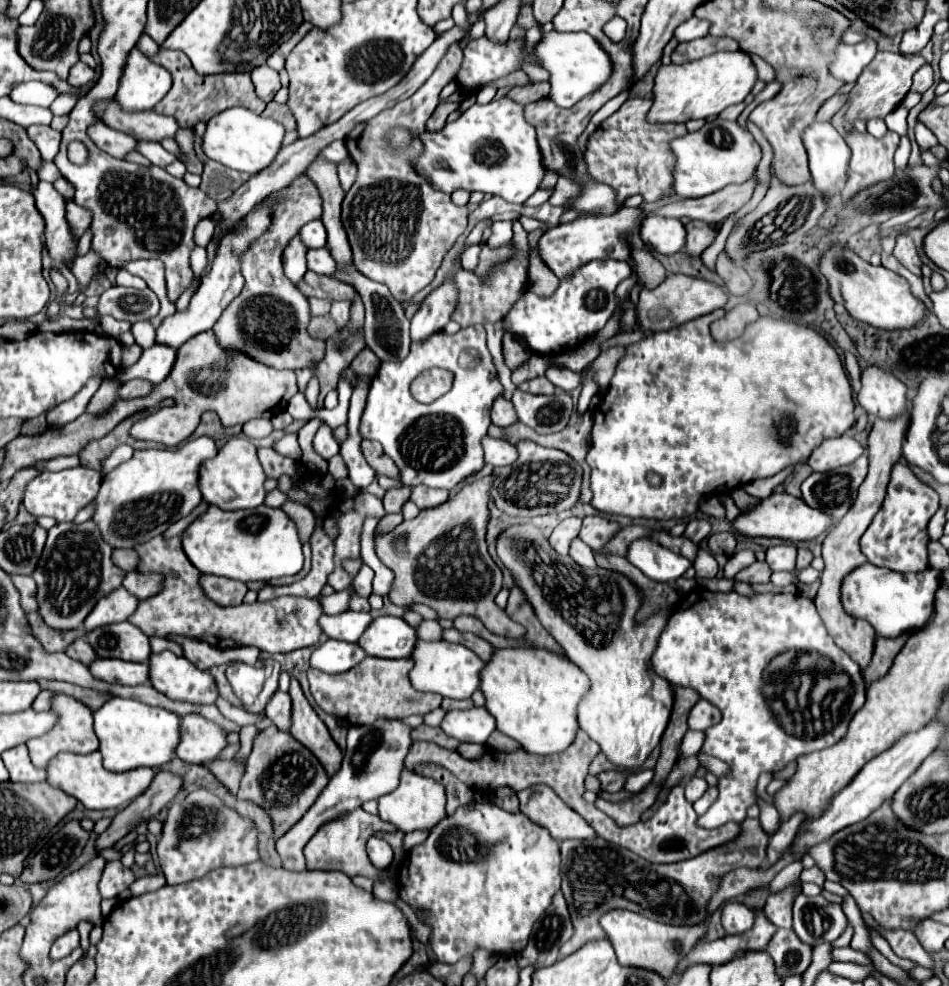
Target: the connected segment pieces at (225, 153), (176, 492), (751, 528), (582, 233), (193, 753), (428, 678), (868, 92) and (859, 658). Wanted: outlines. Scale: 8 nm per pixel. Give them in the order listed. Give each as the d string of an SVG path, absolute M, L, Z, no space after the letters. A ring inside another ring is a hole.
M231 107L227 111L215 115L207 123L201 149L207 155L207 159L211 159L211 161L217 161L235 171L245 171L249 175L255 175L275 159L275 155L281 149L281 141L283 141L281 123L255 115L253 111L249 111L245 107Z
M211 437L189 439L169 449L135 451L129 461L103 477L101 489L93 501L95 513L91 519L99 525L101 537L113 549L133 549L135 545L161 535L171 523L179 521L181 517L187 517L201 503L201 491L197 487L199 465L215 455L217 447ZM155 497L161 497L161 513L157 513L155 519L137 517L133 513L135 503L145 499L153 501Z
M771 493L765 499L759 499L749 511L741 511L733 521L731 527L747 537L779 537L787 541L809 541L825 533L833 525L831 517L823 511L809 507L803 499L793 497L789 493Z
M623 207L619 213L615 213L611 217L581 217L581 219L569 221L565 225L547 229L537 243L539 259L559 279L571 277L571 273L575 273L575 269L579 269L579 265L585 265L587 261L595 261L595 259L627 261L627 257L631 255L631 247L621 241L621 235L629 235L633 229L637 229L635 221L639 219L639 215L641 215L641 209Z
M195 713L185 715L181 719L179 733L181 739L175 749L175 755L185 763L203 765L207 761L213 761L227 745L221 727Z
M417 639L411 659L415 661L415 665L409 677L411 677L411 685L419 691L439 693L441 697L449 697L449 699L469 699L471 693L479 689L479 671L483 669L485 663L475 653L471 653L471 649L463 645L447 643L443 639L439 641Z
M879 51L877 57L863 69L863 73L857 79L857 85L849 93L847 121L853 123L857 119L885 117L889 111L893 111L903 101L903 97L911 89L913 73L923 65L925 65L925 61L921 55L901 55L901 53Z
M903 413L903 417L895 417L895 421L879 421L875 419L873 429L869 433L869 475L863 481L863 485L859 487L859 495L855 505L849 509L849 513L837 523L833 525L833 529L829 531L825 543L823 543L823 559L825 559L825 569L821 575L821 587L817 591L815 597L815 605L817 611L827 627L827 631L831 633L833 641L861 667L861 671L865 671L871 663L873 657L873 649L875 649L875 631L871 629L871 625L867 621L861 619L853 619L851 615L847 615L843 611L843 605L839 601L839 593L841 593L841 581L847 573L851 573L855 567L863 565L867 559L863 557L861 549L859 549L859 539L863 537L863 533L867 531L869 523L873 521L875 513L879 511L883 499L885 499L885 489L889 485L889 475L891 469L895 465L895 461L901 459L901 443L905 439L907 433L907 425L909 425L909 413Z

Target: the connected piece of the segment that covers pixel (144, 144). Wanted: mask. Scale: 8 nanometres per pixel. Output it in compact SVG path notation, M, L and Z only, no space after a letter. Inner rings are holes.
M139 141L139 145L135 145L135 151L139 151L143 157L147 157L157 167L167 167L169 163L177 159L173 153L165 151L157 141Z

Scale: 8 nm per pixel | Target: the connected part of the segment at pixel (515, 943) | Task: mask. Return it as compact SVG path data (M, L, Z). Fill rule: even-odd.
M491 801L469 803L439 821L431 829L429 837L409 851L405 859L409 877L403 877L401 867L399 897L413 909L427 913L427 923L433 927L431 947L441 963L455 963L461 957L471 955L477 947L493 953L517 955L525 949L533 923L541 917L541 913L545 913L551 905L551 897L561 887L559 865L559 841L553 839L547 829L535 825L523 813L507 813ZM453 847L457 849L459 859L453 859Z

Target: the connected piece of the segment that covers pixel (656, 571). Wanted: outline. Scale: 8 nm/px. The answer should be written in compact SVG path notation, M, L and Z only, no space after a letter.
M641 537L629 545L627 561L641 569L645 577L661 583L679 579L691 565L685 557L673 553L667 547L655 545L655 541L649 537Z

